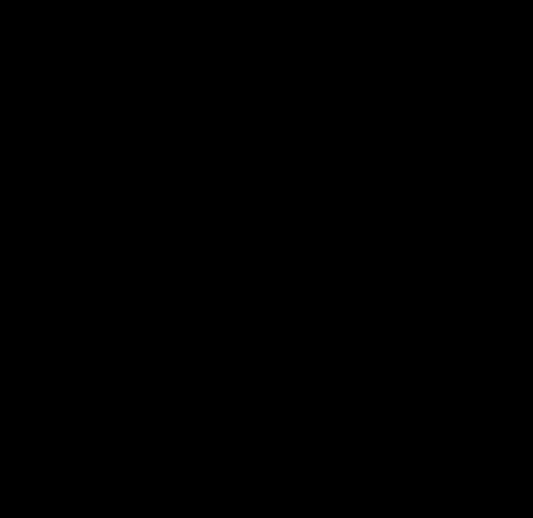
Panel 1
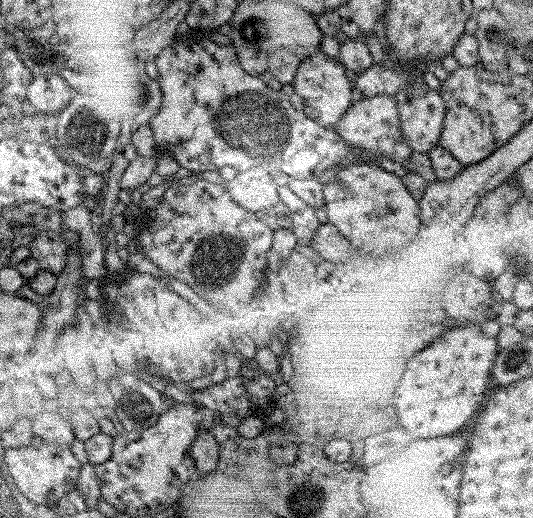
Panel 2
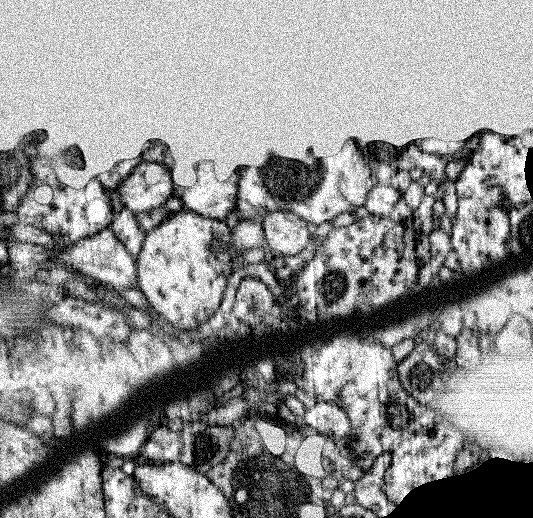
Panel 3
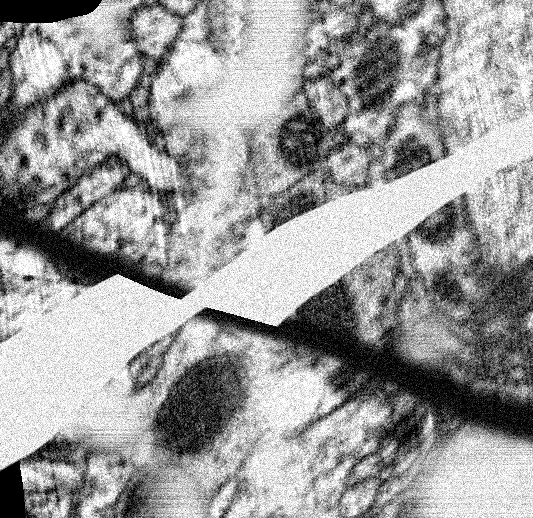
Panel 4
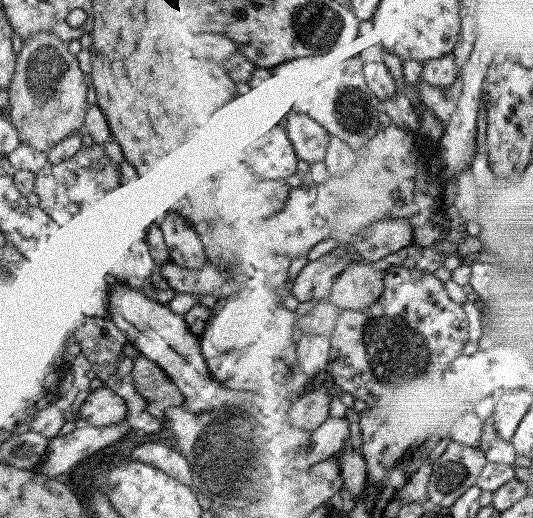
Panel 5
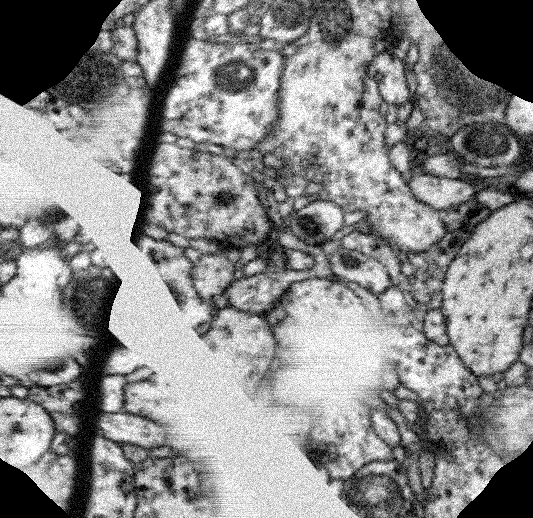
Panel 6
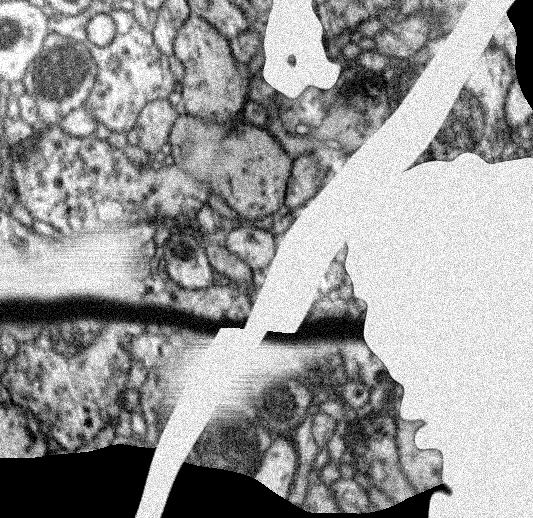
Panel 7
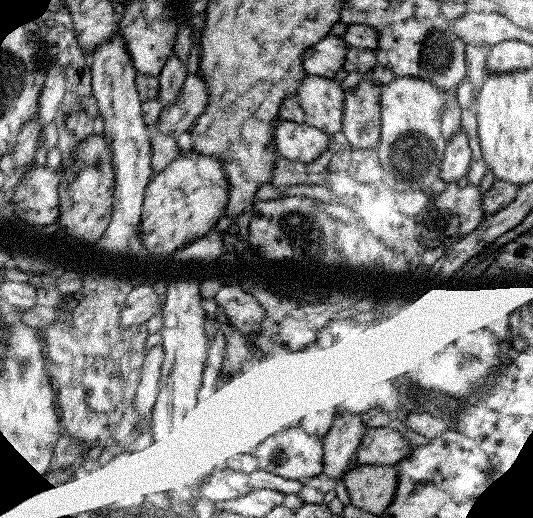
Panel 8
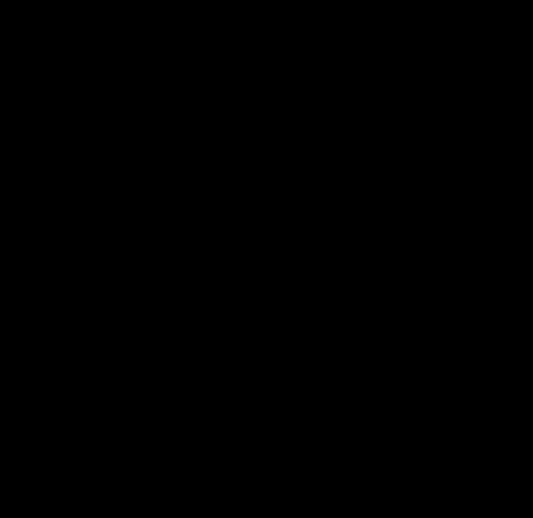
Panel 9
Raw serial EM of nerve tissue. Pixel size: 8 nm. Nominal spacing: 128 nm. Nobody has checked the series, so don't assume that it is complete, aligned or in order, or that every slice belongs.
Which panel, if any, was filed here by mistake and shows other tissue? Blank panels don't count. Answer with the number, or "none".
4

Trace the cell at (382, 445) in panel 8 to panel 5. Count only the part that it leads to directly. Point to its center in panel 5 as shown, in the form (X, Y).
(508, 411)

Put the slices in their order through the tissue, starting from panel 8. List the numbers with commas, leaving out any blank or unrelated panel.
8, 5, 2, 3, 6, 7

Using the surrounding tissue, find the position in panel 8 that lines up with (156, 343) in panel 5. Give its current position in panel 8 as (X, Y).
(121, 144)

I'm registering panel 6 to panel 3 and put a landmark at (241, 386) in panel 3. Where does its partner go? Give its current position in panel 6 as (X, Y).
(414, 154)

